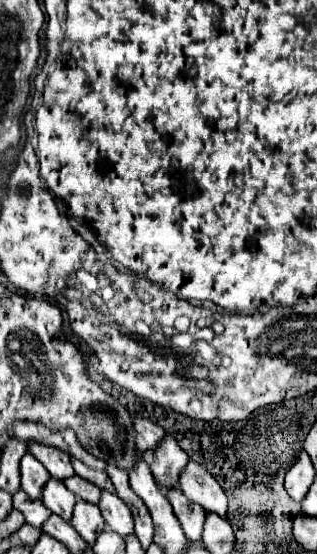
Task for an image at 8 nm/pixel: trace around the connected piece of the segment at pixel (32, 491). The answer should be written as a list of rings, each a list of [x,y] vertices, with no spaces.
[[[25,453],[21,459],[21,489],[33,499],[41,499],[41,487],[47,479],[47,469],[43,469],[43,465],[39,465],[31,453]]]

